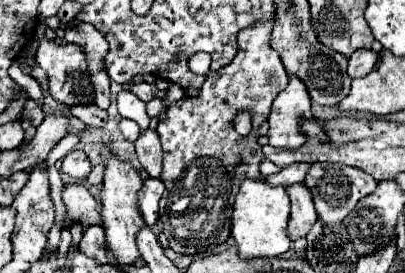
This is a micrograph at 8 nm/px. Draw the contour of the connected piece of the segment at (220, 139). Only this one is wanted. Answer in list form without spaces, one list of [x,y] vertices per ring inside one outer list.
[[[274,19],[256,21],[252,27],[246,27],[238,35],[238,53],[234,61],[222,67],[216,73],[210,73],[200,89],[198,97],[186,97],[174,103],[166,117],[158,123],[158,135],[162,141],[162,173],[160,179],[166,185],[166,191],[160,199],[160,221],[164,225],[162,233],[170,241],[170,249],[182,255],[198,255],[224,243],[230,237],[232,229],[232,205],[236,191],[244,179],[260,179],[260,163],[264,161],[262,147],[254,137],[238,135],[230,119],[240,111],[250,111],[252,119],[268,119],[274,97],[288,85],[288,73],[280,63],[280,55],[270,47]]]

